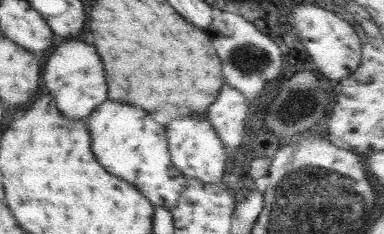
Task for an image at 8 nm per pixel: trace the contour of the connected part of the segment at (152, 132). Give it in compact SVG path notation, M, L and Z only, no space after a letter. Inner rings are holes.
M104 101L86 117L86 127L90 133L90 149L110 175L131 183L152 206L170 209L176 205L185 179L172 166L162 125L138 107Z

